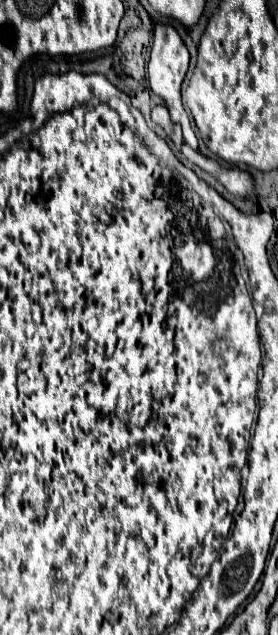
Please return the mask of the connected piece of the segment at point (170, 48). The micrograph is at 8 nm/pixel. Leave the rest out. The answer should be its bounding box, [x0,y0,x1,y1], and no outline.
[147,23,197,149]

